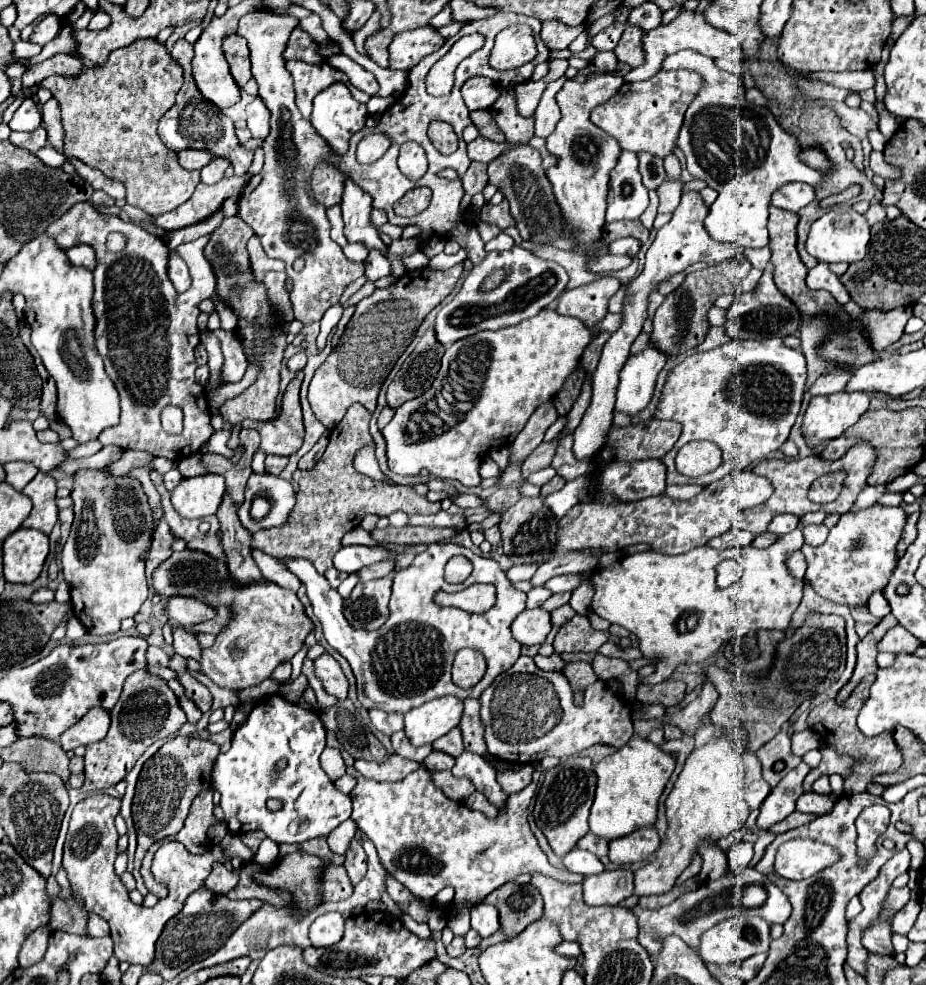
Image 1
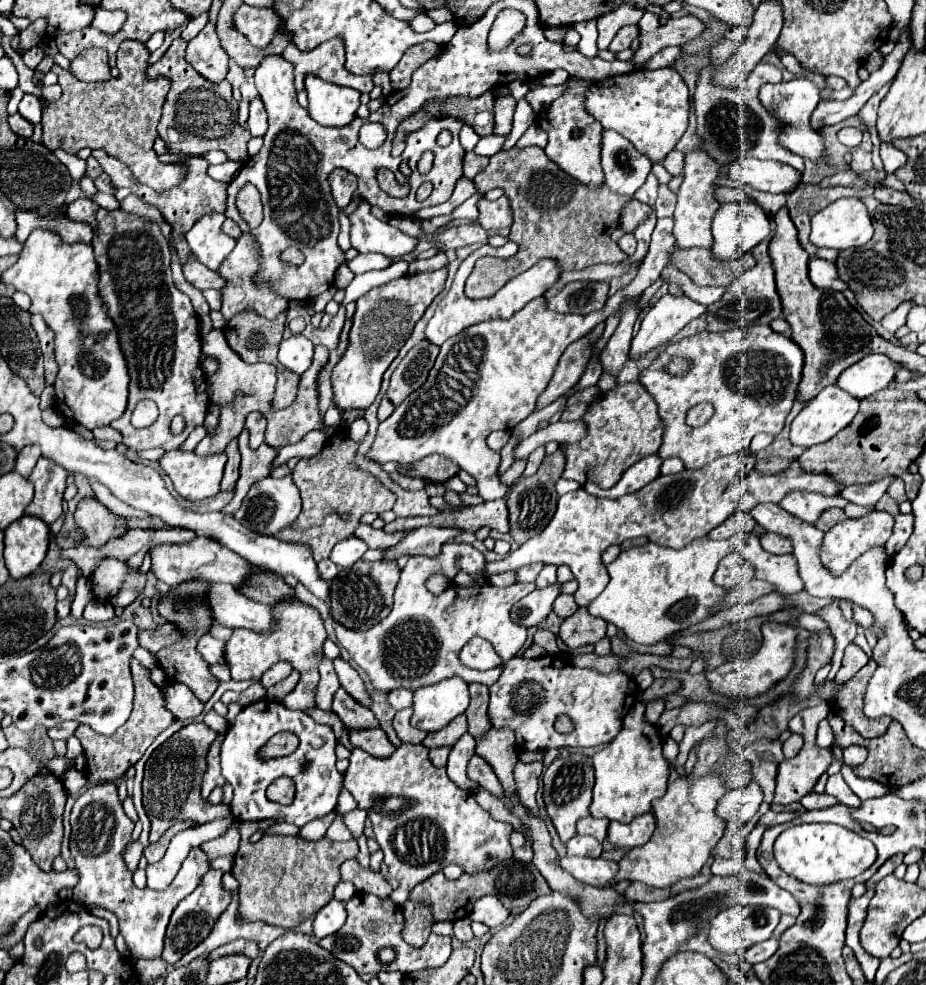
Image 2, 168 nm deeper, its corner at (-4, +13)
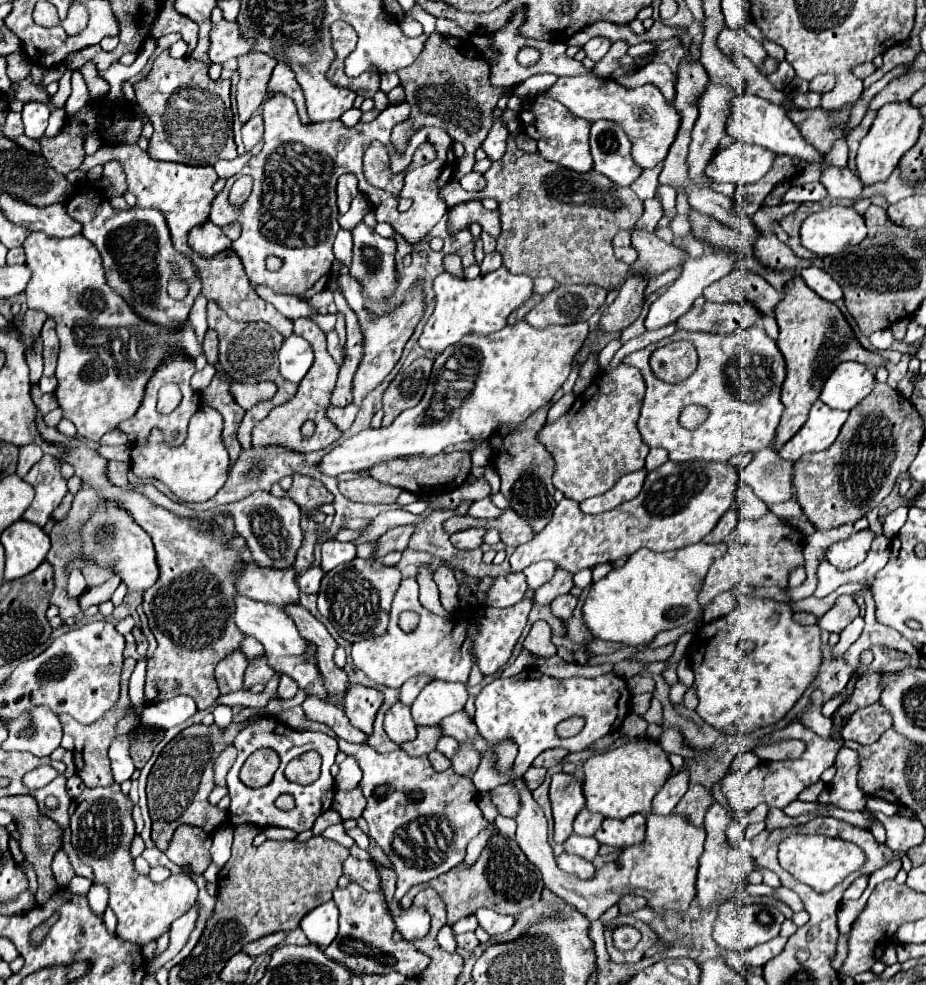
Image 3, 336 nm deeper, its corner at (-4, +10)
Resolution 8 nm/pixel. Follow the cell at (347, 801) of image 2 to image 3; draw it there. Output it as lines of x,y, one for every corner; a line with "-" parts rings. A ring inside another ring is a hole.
347,757
339,767
341,767
339,775
335,777
337,791
349,791
349,789
357,787
361,781
361,771
359,771
359,765
355,763
355,759

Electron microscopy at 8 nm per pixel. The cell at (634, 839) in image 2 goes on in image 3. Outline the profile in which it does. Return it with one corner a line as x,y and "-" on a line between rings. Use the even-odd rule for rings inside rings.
631,815
627,819
605,819
595,839
603,845
611,845
615,849
625,849
631,845
639,845
645,841
645,825
647,819
643,815

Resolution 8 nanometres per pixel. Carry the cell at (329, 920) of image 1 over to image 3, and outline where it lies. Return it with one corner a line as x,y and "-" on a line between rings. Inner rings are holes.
329,901
309,911
299,927
305,931
311,943
327,947
337,935
337,919
339,919
339,911
335,909
335,903

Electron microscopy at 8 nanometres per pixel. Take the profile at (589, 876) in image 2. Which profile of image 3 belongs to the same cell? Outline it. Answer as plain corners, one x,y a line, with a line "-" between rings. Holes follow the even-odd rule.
563,853
557,857
557,865
565,871
565,873
571,873
579,879
591,879
595,877
595,867
591,861
583,859
583,857
577,857
577,855
569,855
569,853

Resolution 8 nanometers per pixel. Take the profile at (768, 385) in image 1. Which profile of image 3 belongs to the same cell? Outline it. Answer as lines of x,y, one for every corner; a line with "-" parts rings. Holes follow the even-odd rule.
755,325
737,329
731,335
679,331
659,343
627,355
625,363
637,367
647,383
639,417
641,437
649,447
667,449
671,461
729,461
739,453
771,447
775,429
783,415
781,387
787,377
787,369
783,353
779,353
777,343
765,333
763,327
-
679,339
687,339
695,345
699,353
697,371
681,383
657,381
649,367
651,353
-
687,403
709,409
709,419
695,431
687,431
679,425
679,415

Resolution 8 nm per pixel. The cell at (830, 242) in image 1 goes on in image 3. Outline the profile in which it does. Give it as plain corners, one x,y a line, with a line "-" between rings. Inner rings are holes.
845,205
825,207
801,225
801,243
819,257
837,255
847,245
859,245
863,237
867,237
863,215

